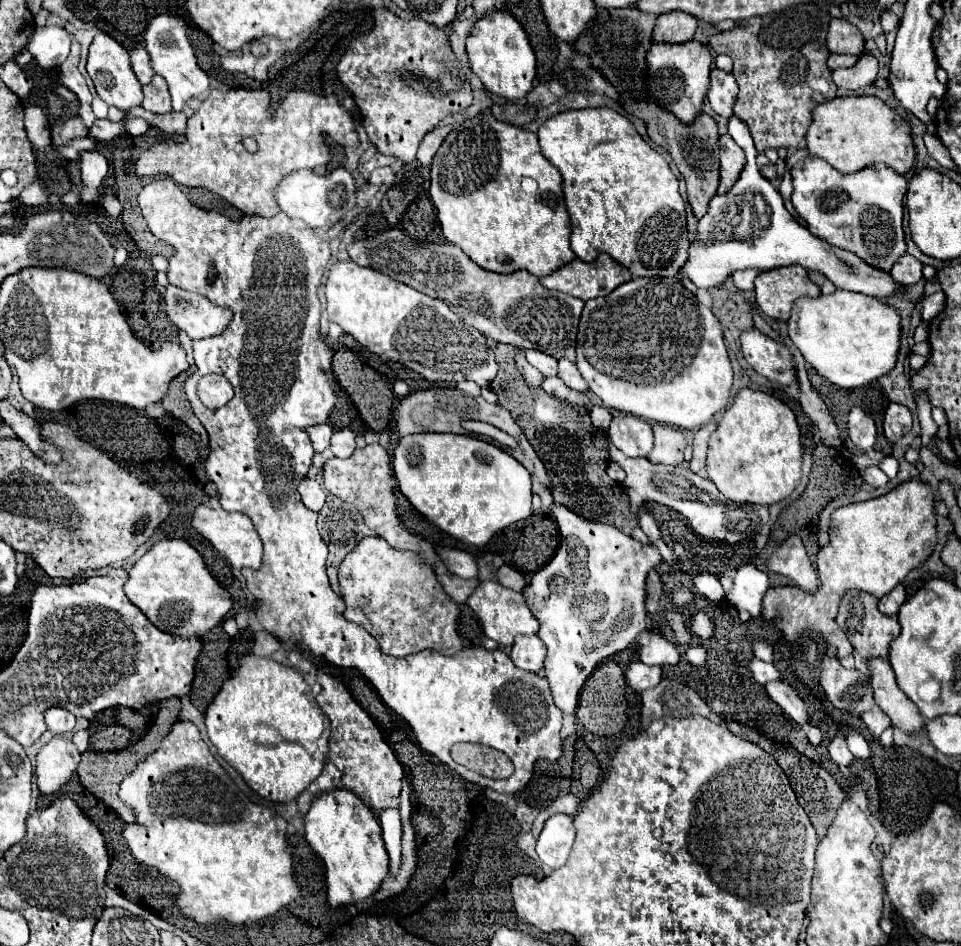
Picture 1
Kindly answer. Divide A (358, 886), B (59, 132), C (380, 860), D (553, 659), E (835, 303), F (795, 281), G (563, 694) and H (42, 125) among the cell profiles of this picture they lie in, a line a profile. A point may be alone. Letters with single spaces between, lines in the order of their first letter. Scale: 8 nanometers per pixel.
A C
B
D G
E
F
H

